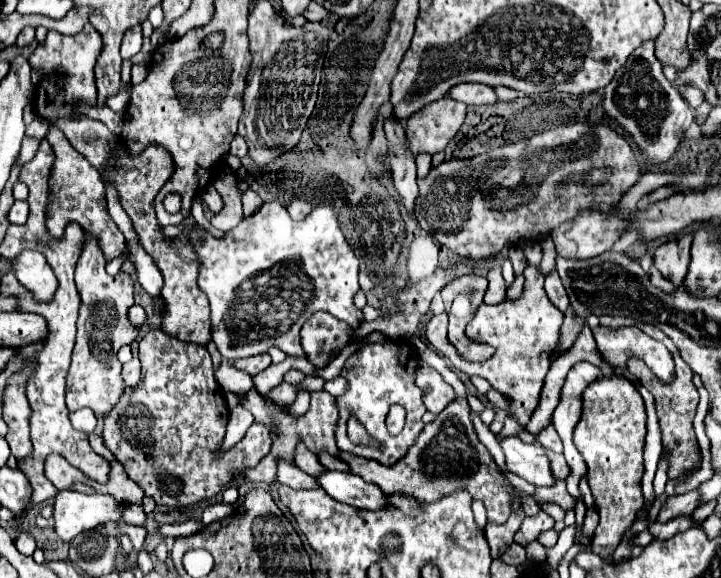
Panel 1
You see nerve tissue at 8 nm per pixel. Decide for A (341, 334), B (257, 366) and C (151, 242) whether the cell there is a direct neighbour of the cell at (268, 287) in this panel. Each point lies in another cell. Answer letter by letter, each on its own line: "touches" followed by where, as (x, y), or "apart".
A: touches (310, 318)
B: touches (250, 356)
C: touches (198, 285)

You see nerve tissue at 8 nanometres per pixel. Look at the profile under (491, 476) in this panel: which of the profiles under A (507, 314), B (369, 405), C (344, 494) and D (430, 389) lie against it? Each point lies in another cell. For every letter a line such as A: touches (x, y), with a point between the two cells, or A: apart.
A: touches (444, 355)
B: touches (379, 461)
C: touches (370, 481)
D: touches (445, 382)

